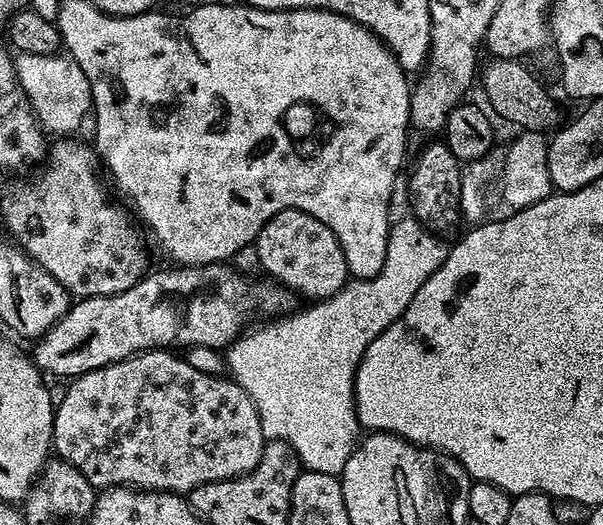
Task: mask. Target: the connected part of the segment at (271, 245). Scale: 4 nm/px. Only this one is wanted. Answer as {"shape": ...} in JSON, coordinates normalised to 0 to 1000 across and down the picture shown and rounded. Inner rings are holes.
{"shape":[[[478,398],[463,410],[451,413],[430,440],[425,461],[426,484],[433,495],[431,510],[441,512],[444,526],[458,535],[461,543],[473,545],[488,560],[501,558],[506,566],[532,566],[526,570],[544,570],[559,564],[567,550],[574,549],[580,533],[575,493],[566,476],[566,465],[556,455],[551,440],[536,432],[521,413],[496,402]]]}

